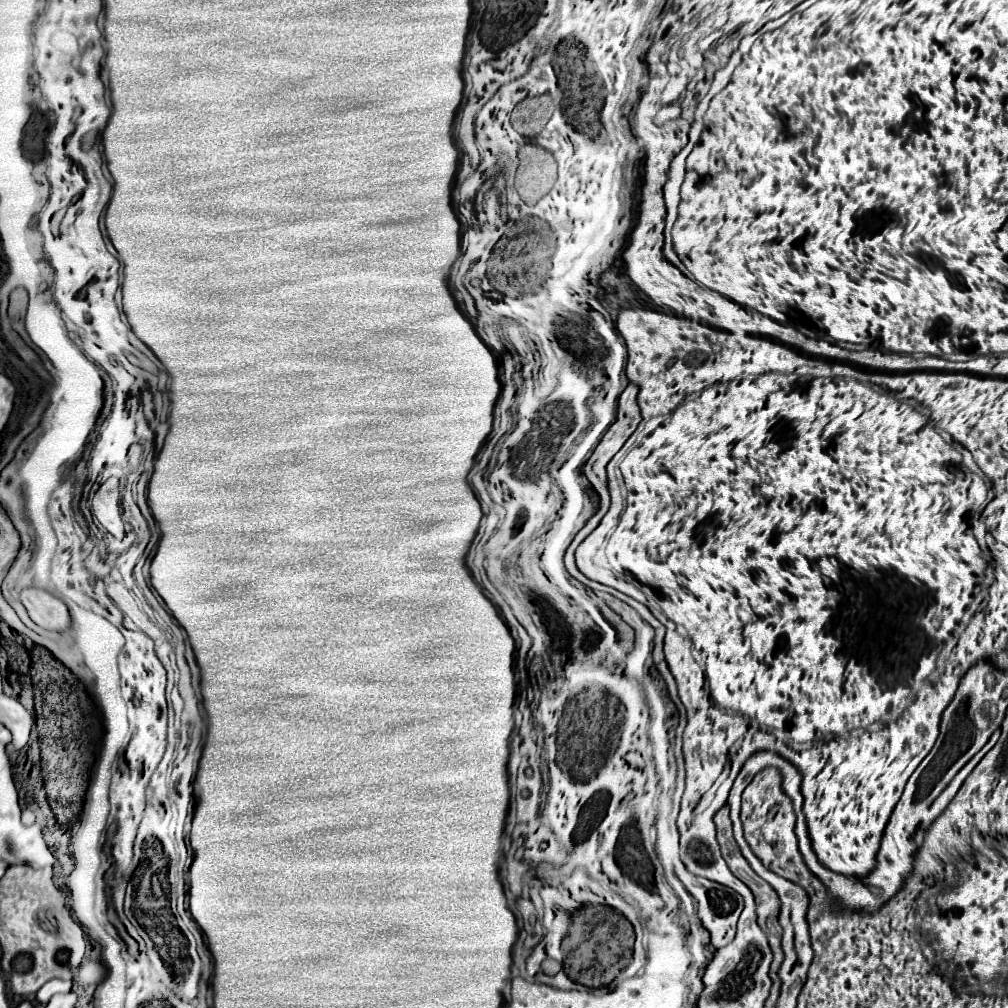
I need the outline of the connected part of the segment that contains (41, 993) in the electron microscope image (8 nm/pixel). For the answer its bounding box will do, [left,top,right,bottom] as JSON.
[34,979,64,1007]

